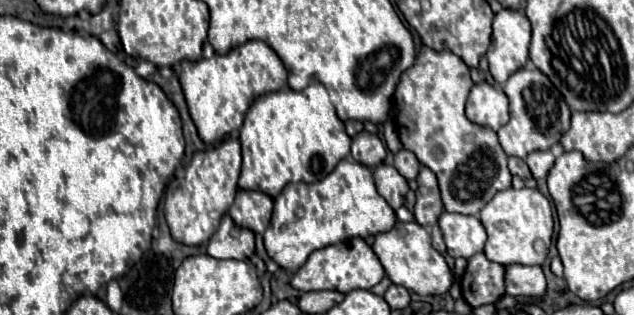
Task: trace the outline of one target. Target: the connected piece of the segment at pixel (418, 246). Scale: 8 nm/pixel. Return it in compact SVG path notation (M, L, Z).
M397 222L389 232L377 234L373 242L373 252L381 260L385 274L391 278L393 284L405 286L407 290L413 290L419 296L431 296L431 294L445 294L453 280L449 266L445 258L431 246L429 232L413 222Z

